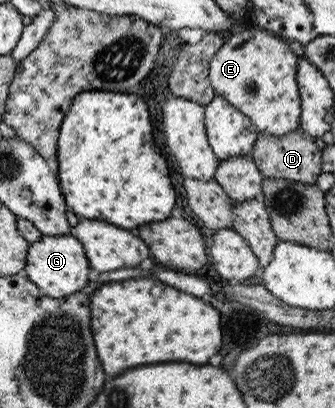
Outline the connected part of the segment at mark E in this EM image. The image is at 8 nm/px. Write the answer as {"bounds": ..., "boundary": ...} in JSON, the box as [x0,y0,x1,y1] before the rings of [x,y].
{"bounds":[207,29,300,136],"boundary":[[[263,29],[239,31],[229,35],[214,56],[209,60],[207,79],[214,94],[222,97],[228,104],[239,110],[260,133],[282,136],[299,126],[300,97],[295,79],[297,56],[281,37]]]}

